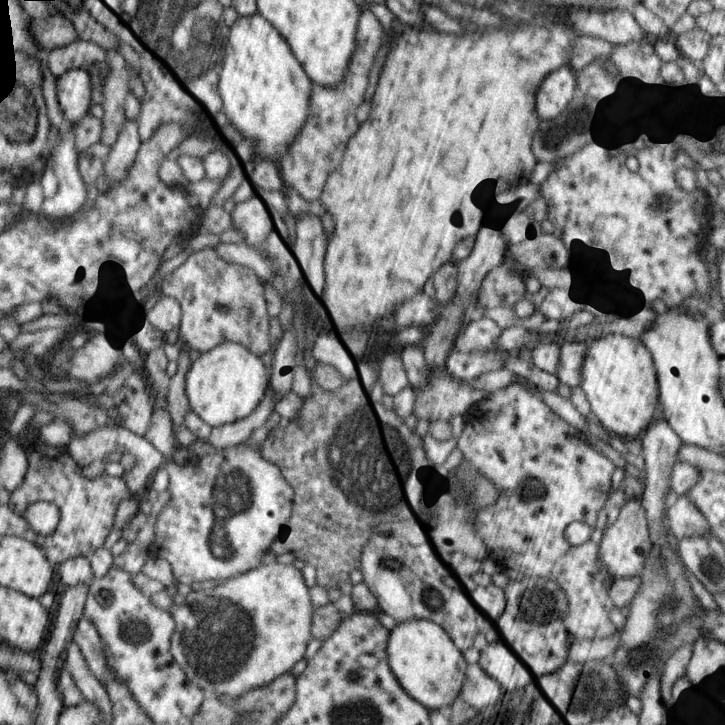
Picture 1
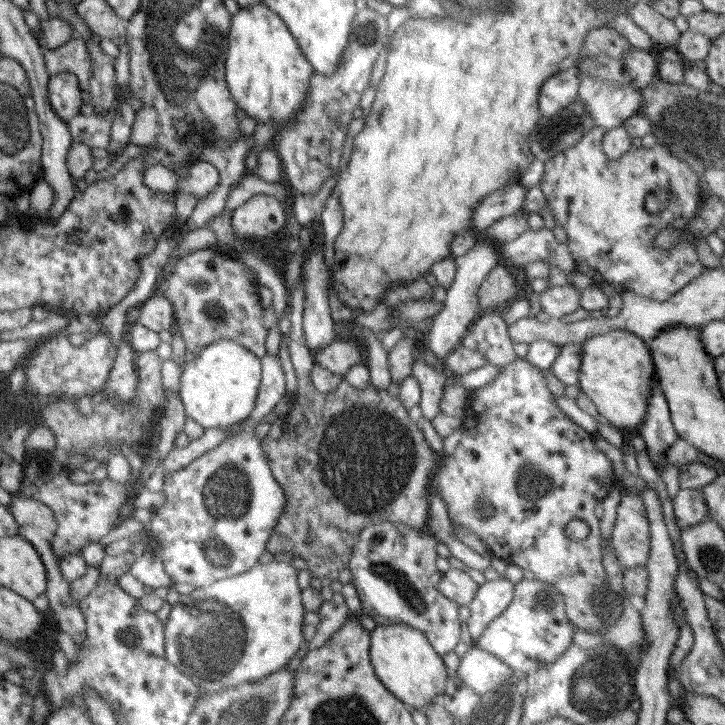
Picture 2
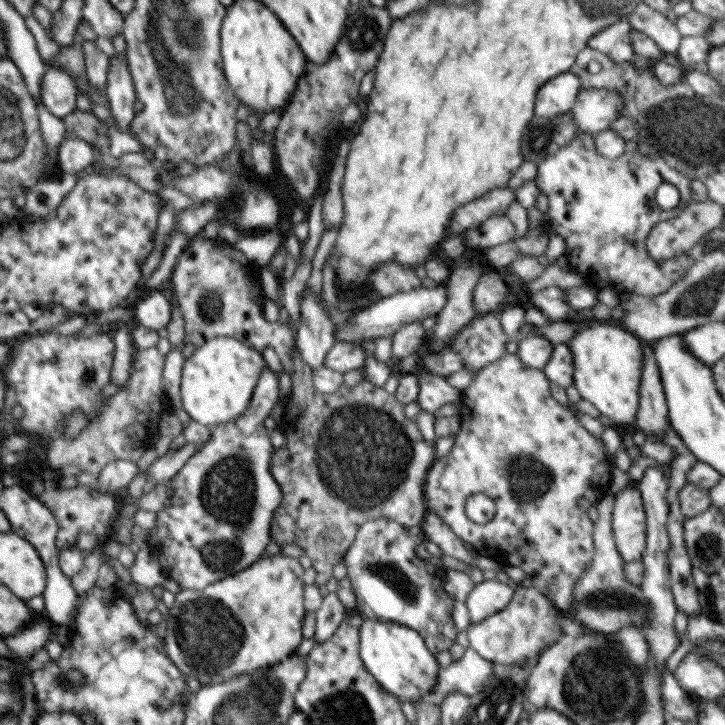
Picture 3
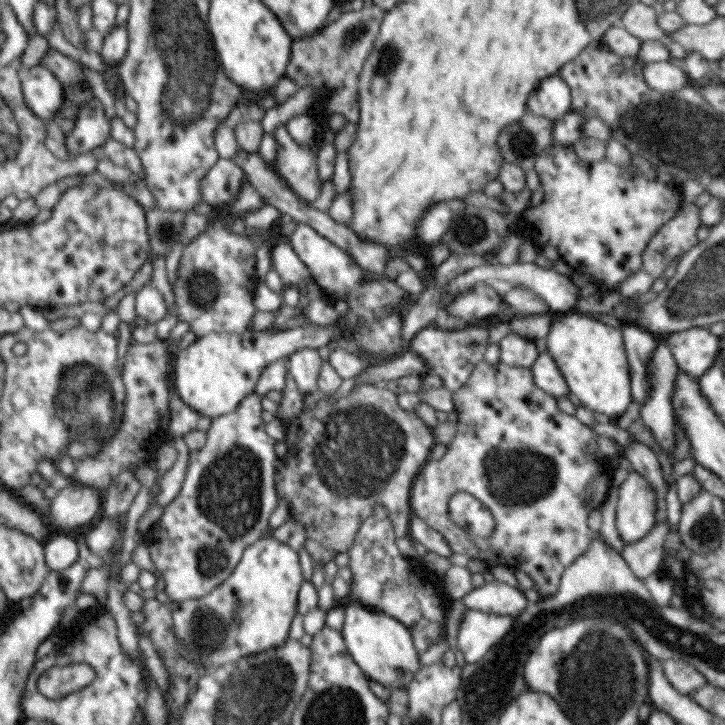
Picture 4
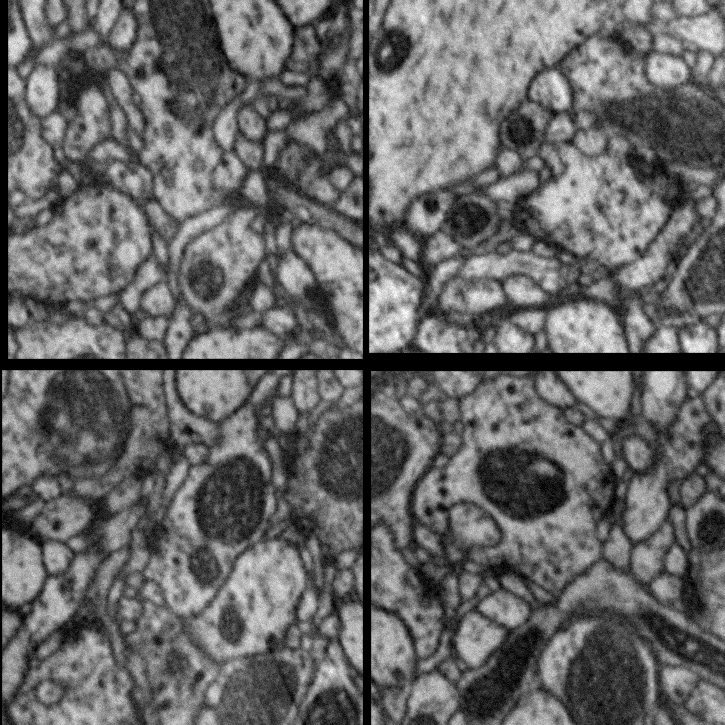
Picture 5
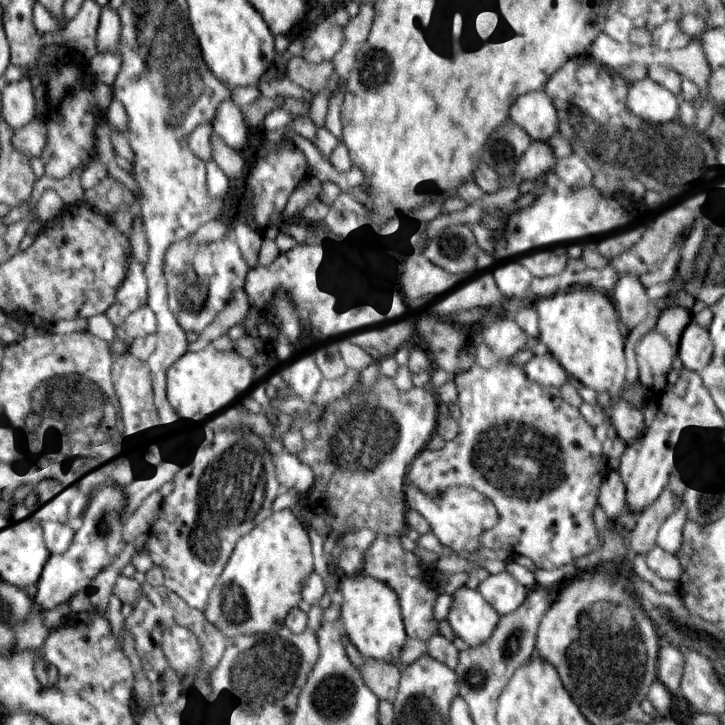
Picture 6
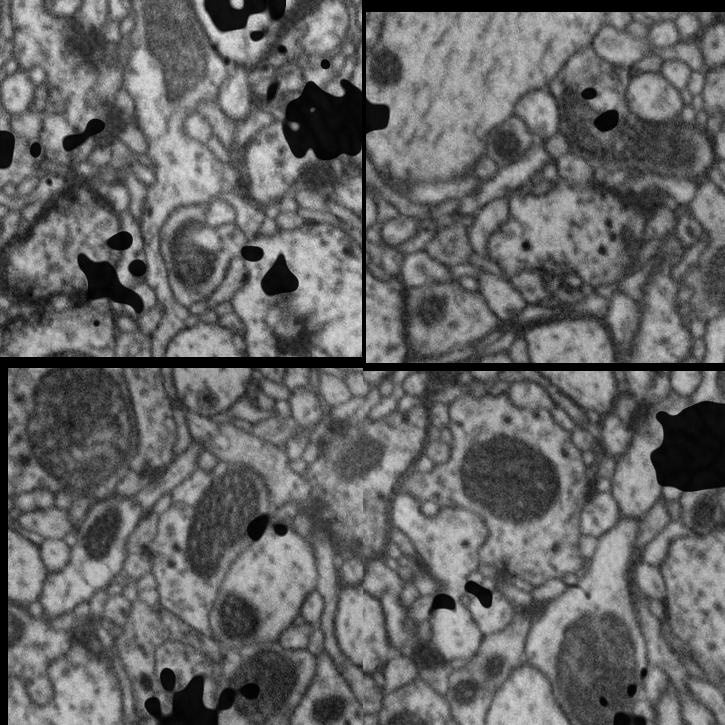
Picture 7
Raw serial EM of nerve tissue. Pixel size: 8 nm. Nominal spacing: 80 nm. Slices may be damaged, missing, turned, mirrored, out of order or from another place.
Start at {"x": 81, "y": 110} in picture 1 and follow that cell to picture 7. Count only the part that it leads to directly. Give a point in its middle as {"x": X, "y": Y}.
{"x": 17, "y": 91}

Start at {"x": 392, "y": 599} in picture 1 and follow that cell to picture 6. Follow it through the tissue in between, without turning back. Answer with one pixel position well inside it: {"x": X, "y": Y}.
{"x": 386, "y": 559}

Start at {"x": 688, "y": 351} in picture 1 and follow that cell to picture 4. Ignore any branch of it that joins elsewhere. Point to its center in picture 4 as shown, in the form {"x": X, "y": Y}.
{"x": 717, "y": 448}

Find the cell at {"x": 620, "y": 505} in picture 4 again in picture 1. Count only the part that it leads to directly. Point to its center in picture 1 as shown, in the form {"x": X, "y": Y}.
{"x": 626, "y": 543}

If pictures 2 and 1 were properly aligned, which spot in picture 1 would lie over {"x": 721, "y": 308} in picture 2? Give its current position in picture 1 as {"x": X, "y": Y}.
{"x": 718, "y": 310}

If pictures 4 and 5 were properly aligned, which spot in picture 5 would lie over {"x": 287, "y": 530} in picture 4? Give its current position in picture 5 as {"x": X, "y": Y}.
{"x": 289, "y": 537}

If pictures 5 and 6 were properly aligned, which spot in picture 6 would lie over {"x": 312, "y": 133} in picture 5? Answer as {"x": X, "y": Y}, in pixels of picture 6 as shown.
{"x": 298, "y": 149}

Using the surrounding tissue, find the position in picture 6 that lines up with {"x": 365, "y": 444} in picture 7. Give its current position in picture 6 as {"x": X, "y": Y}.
{"x": 373, "y": 424}

